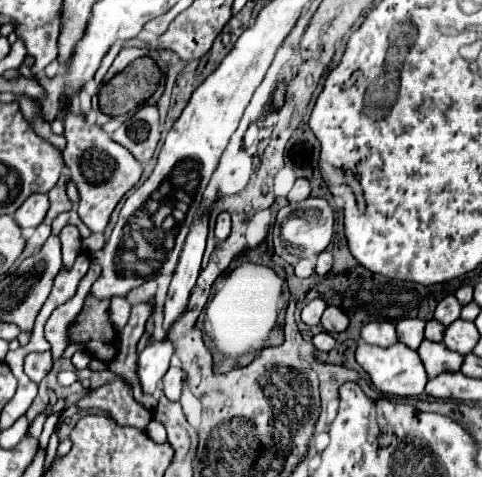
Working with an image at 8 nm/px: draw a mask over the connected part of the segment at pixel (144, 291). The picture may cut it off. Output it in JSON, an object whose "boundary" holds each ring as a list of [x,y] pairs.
{"boundary":[[[145,281],[145,285],[133,289],[133,293],[129,293],[127,299],[131,303],[135,303],[135,301],[153,301],[155,303],[155,291],[157,291],[157,283],[155,281]]]}

